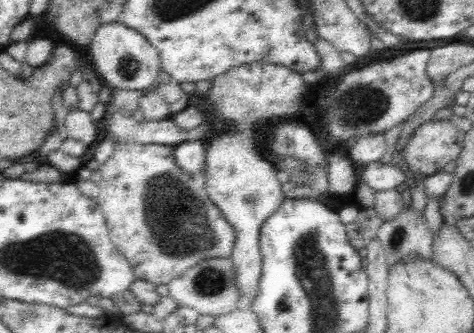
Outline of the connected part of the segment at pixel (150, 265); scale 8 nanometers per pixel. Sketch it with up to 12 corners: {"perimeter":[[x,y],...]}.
{"perimeter":[[119,140],[96,201],[136,278],[232,256],[172,145]]}

